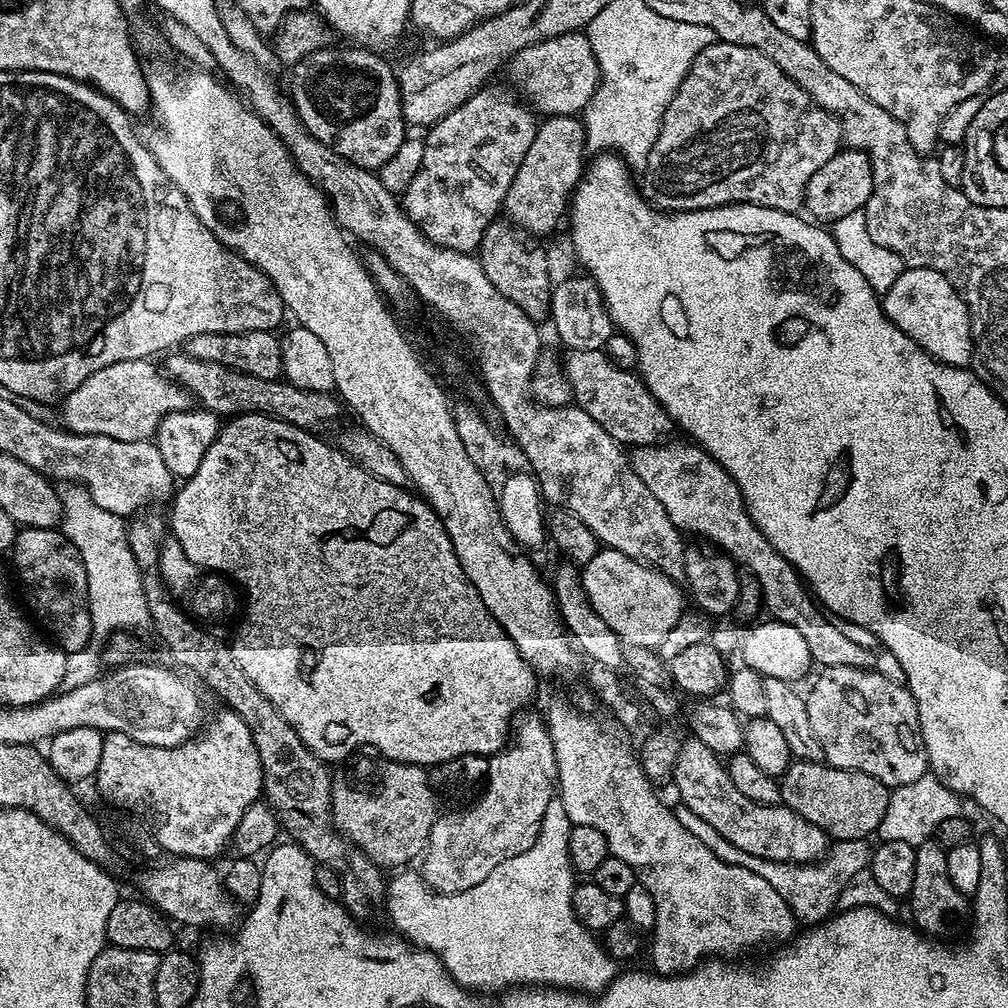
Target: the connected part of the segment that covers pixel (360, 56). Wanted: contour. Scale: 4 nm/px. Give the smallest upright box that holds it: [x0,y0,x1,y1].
[290,46,406,170]

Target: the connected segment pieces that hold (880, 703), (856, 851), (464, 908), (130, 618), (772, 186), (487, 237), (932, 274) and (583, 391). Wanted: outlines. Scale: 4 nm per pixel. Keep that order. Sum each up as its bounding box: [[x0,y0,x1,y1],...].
[[806,666,929,790],[675,807,874,926],[386,798,617,994],[59,484,150,691],[642,42,844,214],[478,222,554,321],[882,267,973,368],[563,350,673,446]]

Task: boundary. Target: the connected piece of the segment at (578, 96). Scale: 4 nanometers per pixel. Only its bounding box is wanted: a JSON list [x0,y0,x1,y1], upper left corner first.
[507,31,600,118]

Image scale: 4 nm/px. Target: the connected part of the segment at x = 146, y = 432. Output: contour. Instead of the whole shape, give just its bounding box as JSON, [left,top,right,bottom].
[59,359,194,442]

